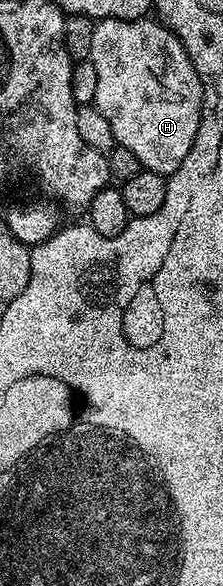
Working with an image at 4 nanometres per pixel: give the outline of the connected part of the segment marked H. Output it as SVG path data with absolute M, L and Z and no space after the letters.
M155 18L99 20L93 30L91 61L93 70L97 70L94 105L105 114L105 118L109 118L116 145L137 154L146 171L170 176L181 162L185 162L193 138L197 138L203 113L203 83L183 43L166 24Z

